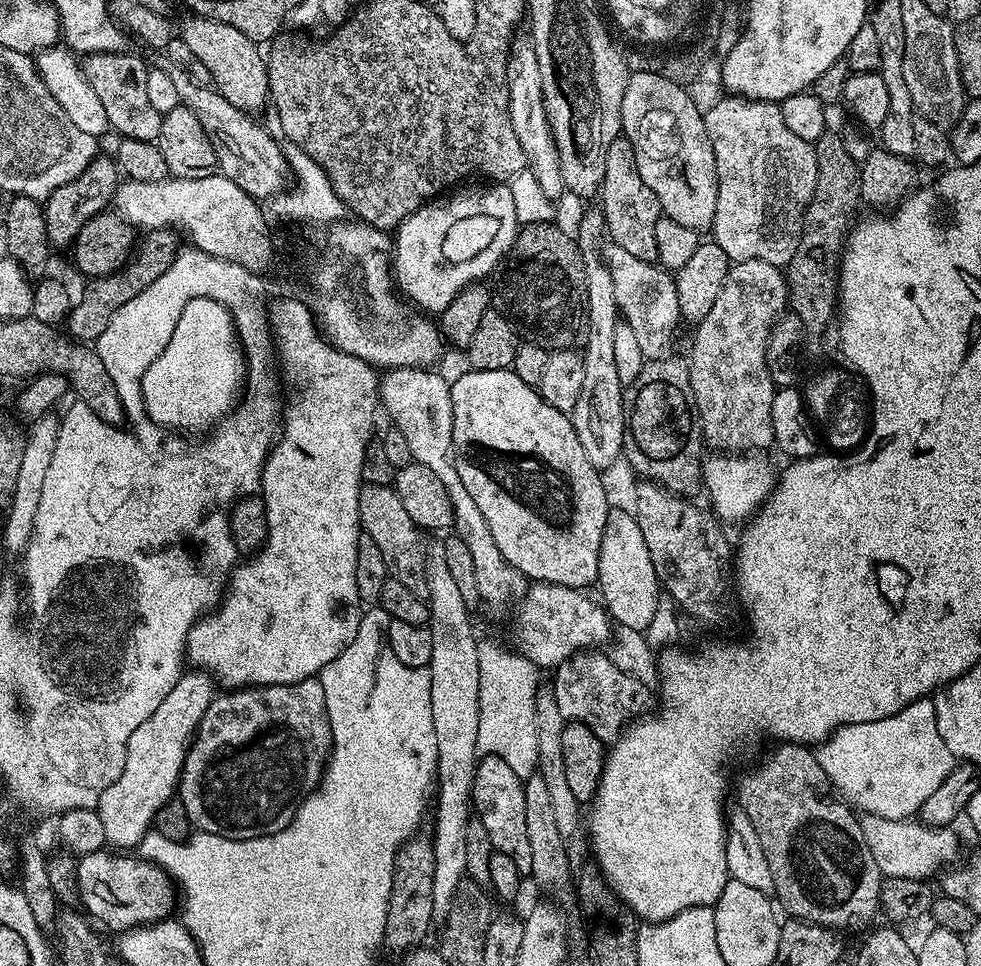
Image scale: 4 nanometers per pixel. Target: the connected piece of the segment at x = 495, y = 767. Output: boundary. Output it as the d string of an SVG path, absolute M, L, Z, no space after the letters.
M491 754L479 757L472 787L472 806L475 815L486 826L493 849L499 855L510 858L521 874L531 873L530 837L526 835L526 794L524 780L502 758Z

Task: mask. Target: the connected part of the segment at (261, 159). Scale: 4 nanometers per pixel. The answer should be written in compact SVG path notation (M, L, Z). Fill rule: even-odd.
M167 54L157 56L160 57L154 60L155 67L170 74L170 79L178 89L181 105L188 108L194 114L194 118L198 118L198 122L202 122L208 140L214 146L219 175L230 178L234 186L238 186L246 194L255 196L260 202L264 202L267 196L275 197L283 193L290 180L290 165L285 149L280 149L270 140L252 121L255 119L249 113L238 110L238 106L230 106L230 102L226 102L226 98L222 98L222 94L216 91L215 87L195 80L185 65L174 63Z

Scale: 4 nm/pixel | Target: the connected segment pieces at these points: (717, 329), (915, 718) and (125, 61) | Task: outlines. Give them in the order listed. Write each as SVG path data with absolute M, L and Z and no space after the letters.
M758 258L738 260L729 267L728 273L726 274L726 282L722 286L722 290L718 293L718 299L715 300L710 314L706 314L706 318L702 318L702 322L695 325L694 332L696 332L696 337L692 340L692 360L689 359L687 361L688 373L690 374L690 386L694 390L696 415L700 422L700 435L703 443L707 445L707 447L709 444L712 450L715 450L717 453L752 454L757 450L768 450L764 448L771 449L773 447L774 426L770 426L770 406L774 406L774 394L776 393L777 387L776 383L770 378L770 370L768 369L768 345L772 338L774 325L785 315L788 307L788 282L781 265L762 262Z
M928 698L915 700L890 718L878 718L878 722L847 724L833 732L815 753L827 783L832 783L849 805L887 820L915 817L954 767L954 757L938 734L934 703Z
M127 50L118 52L93 52L82 60L84 77L90 82L94 94L102 102L102 110L106 110L108 128L121 132L125 140L159 141L162 130L163 115L154 106L150 106L150 97L146 95L146 74L149 65L143 64Z

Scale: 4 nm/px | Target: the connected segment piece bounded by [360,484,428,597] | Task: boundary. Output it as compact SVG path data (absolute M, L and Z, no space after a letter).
M372 484L360 489L360 527L363 532L374 538L374 546L378 546L382 554L382 562L386 562L388 575L393 580L402 582L411 592L427 597L426 570L424 558L426 544L420 541L421 531L416 523L406 514L402 500L398 498L395 487L384 484Z

